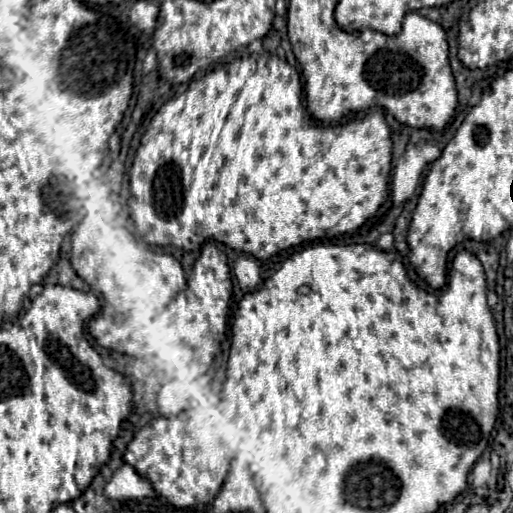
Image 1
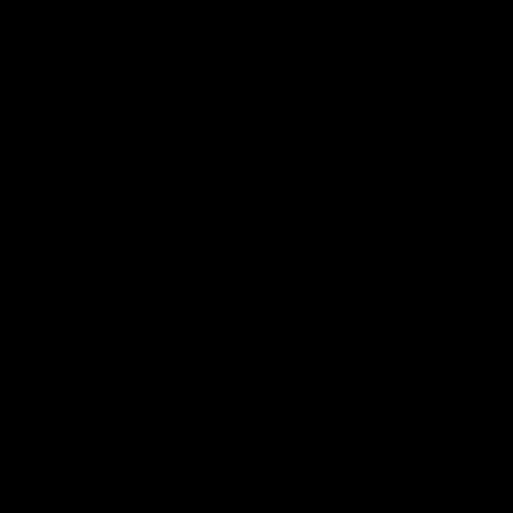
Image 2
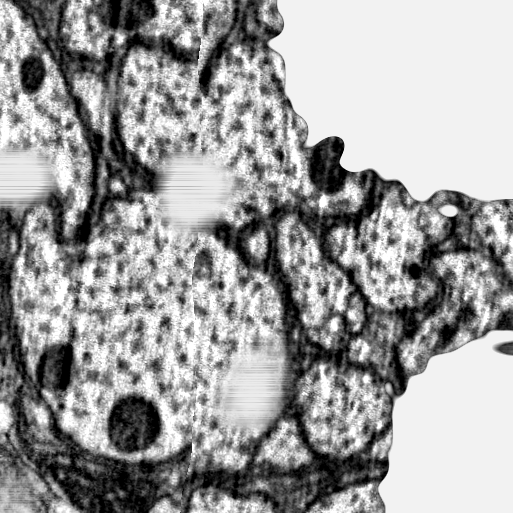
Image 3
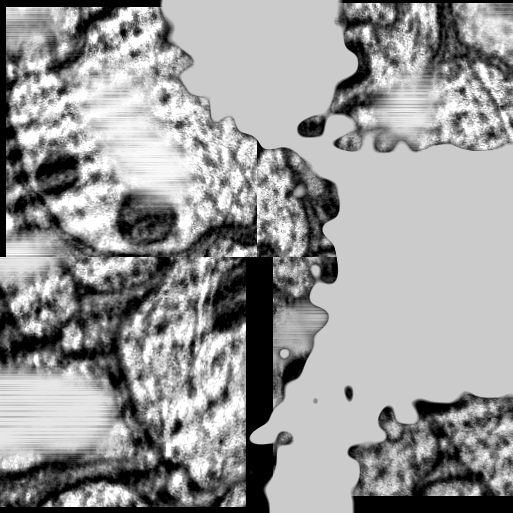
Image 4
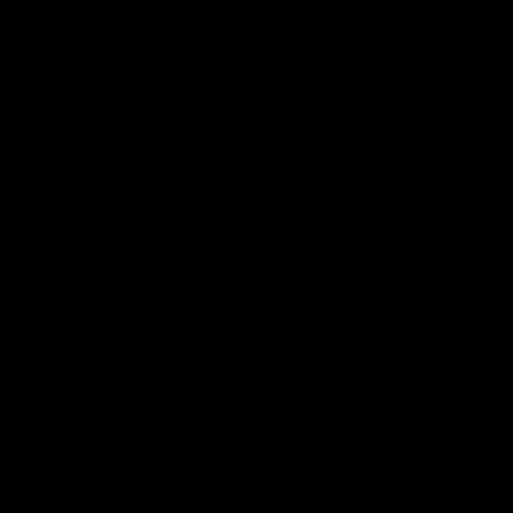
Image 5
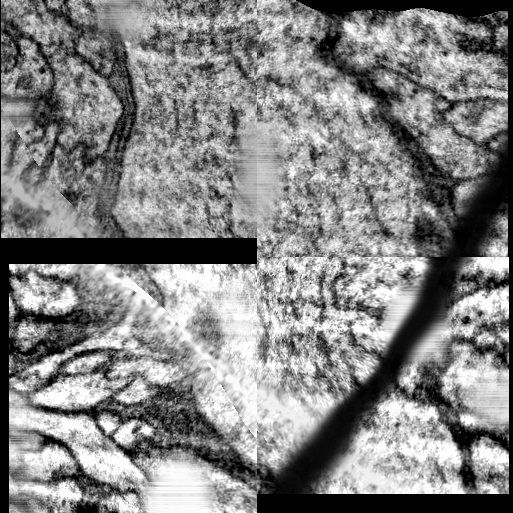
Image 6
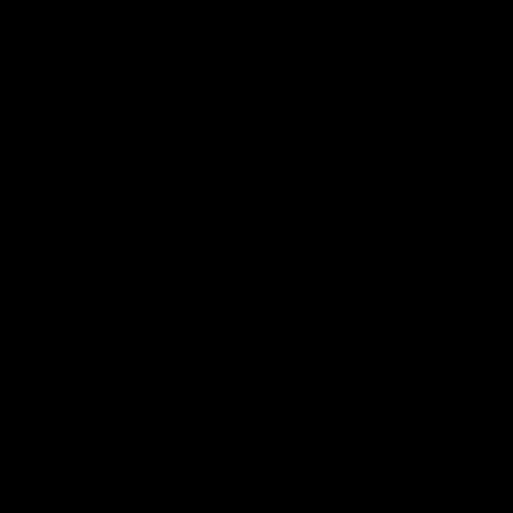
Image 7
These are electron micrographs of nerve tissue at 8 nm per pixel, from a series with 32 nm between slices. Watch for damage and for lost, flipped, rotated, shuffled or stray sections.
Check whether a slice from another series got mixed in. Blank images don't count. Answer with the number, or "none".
6

